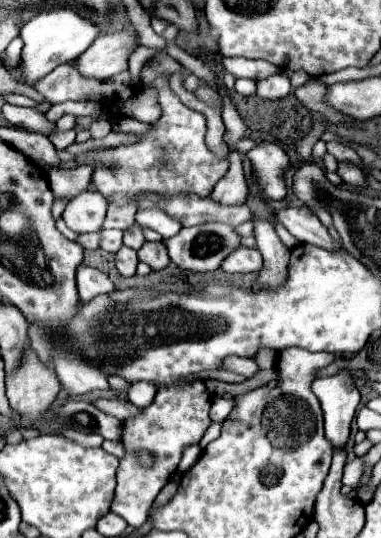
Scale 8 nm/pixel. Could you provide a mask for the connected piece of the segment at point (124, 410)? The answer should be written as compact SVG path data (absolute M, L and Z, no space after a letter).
M97 398L97 400L93 400L93 404L95 404L101 412L111 414L111 416L119 418L121 422L125 422L127 418L133 418L133 416L139 414L139 408L133 406L133 404L127 402L127 400L107 400L107 398Z

